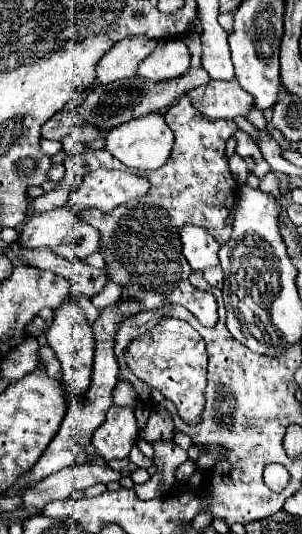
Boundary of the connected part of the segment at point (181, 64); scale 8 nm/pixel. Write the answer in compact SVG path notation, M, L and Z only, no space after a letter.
M164 38L138 66L138 74L154 82L176 78L190 68L190 50L180 38Z

